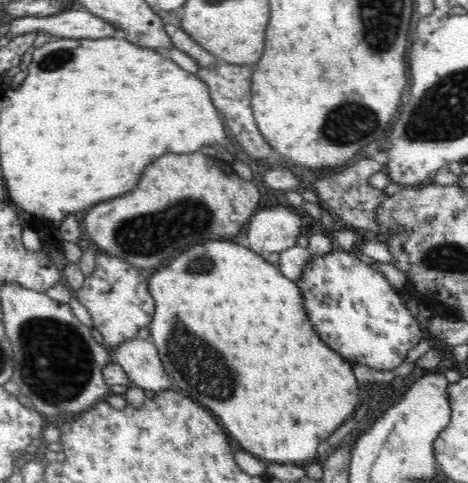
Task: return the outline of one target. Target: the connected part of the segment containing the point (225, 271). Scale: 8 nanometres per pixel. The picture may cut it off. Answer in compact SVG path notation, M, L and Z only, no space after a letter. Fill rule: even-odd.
M208 239L202 243L190 245L180 255L175 256L170 265L150 273L148 290L155 301L154 315L149 325L150 339L160 354L165 371L171 377L171 385L174 385L176 391L182 392L209 411L225 432L234 437L246 452L250 452L266 462L290 463L296 466L302 465L310 459L320 459L328 438L350 415L358 411L359 380L354 376L351 364L318 339L316 331L308 323L303 297L297 283L284 277L282 272L270 264L267 258L254 253L244 242L237 239Z

